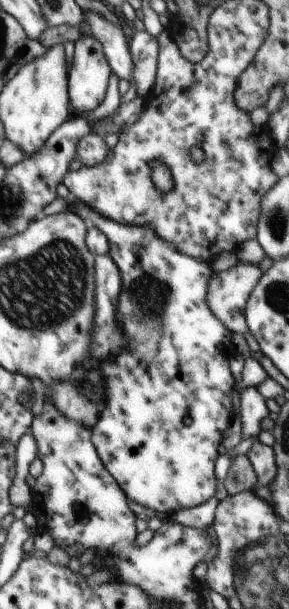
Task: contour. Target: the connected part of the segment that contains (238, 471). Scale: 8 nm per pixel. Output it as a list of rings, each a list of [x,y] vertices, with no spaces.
[[[245,454],[235,455],[230,459],[230,466],[222,483],[228,497],[253,495],[258,481]]]

